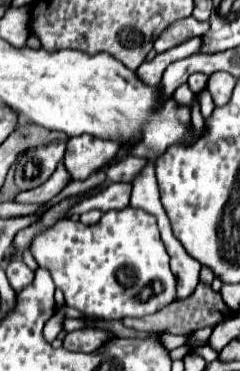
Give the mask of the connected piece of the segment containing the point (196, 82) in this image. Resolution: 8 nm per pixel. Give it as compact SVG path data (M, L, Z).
M195 73L195 75L191 75L189 77L189 81L187 81L187 85L189 85L189 89L193 91L193 93L201 93L203 89L205 89L205 85L207 85L207 75L203 75L203 73Z

